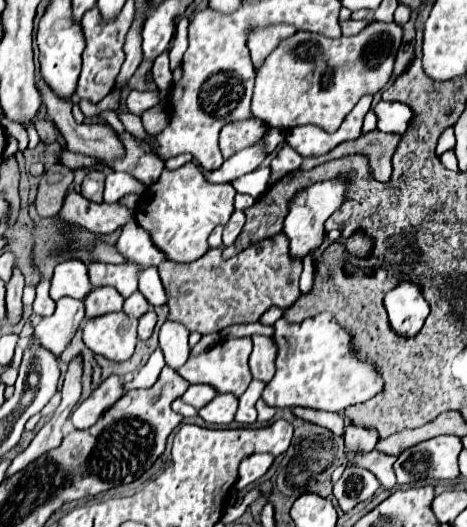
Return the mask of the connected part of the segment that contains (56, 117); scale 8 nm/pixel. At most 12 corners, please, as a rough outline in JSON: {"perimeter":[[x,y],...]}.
{"perimeter":[[38,85],[70,151],[114,163],[124,153],[108,123],[78,125],[72,101]]}

